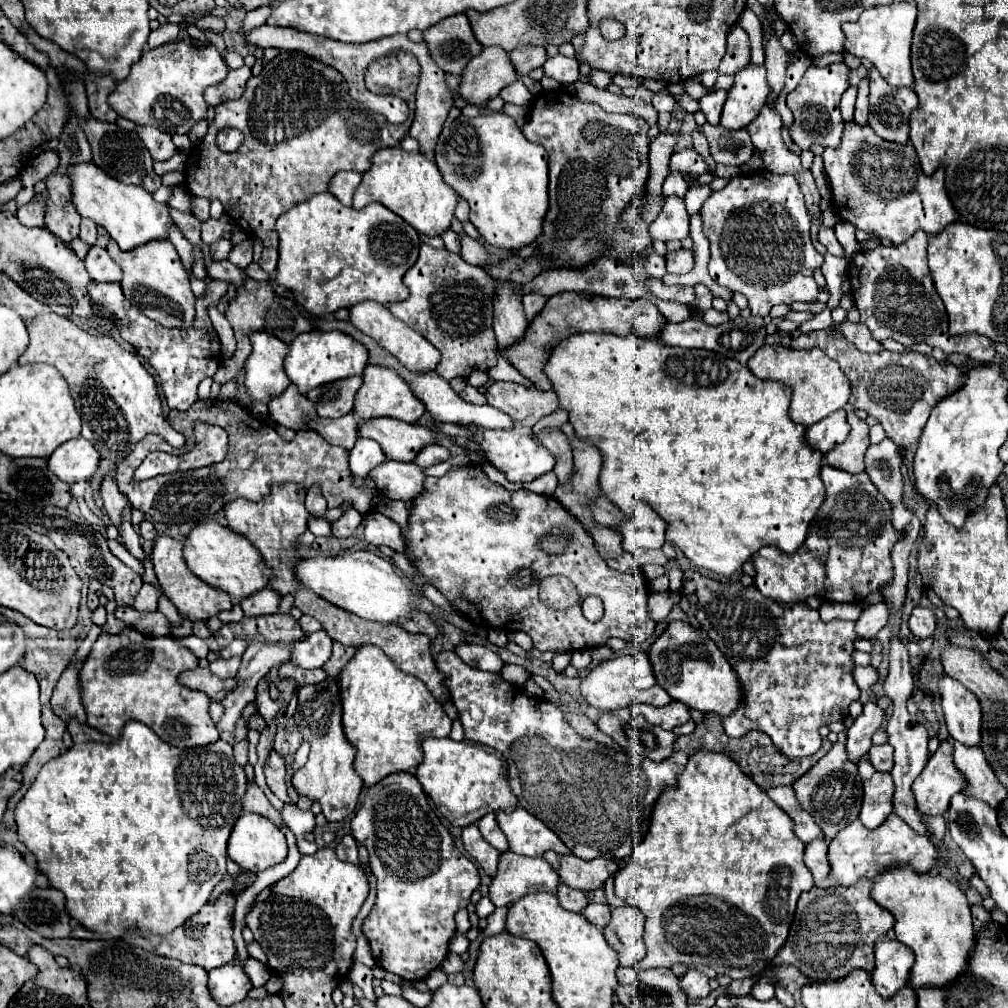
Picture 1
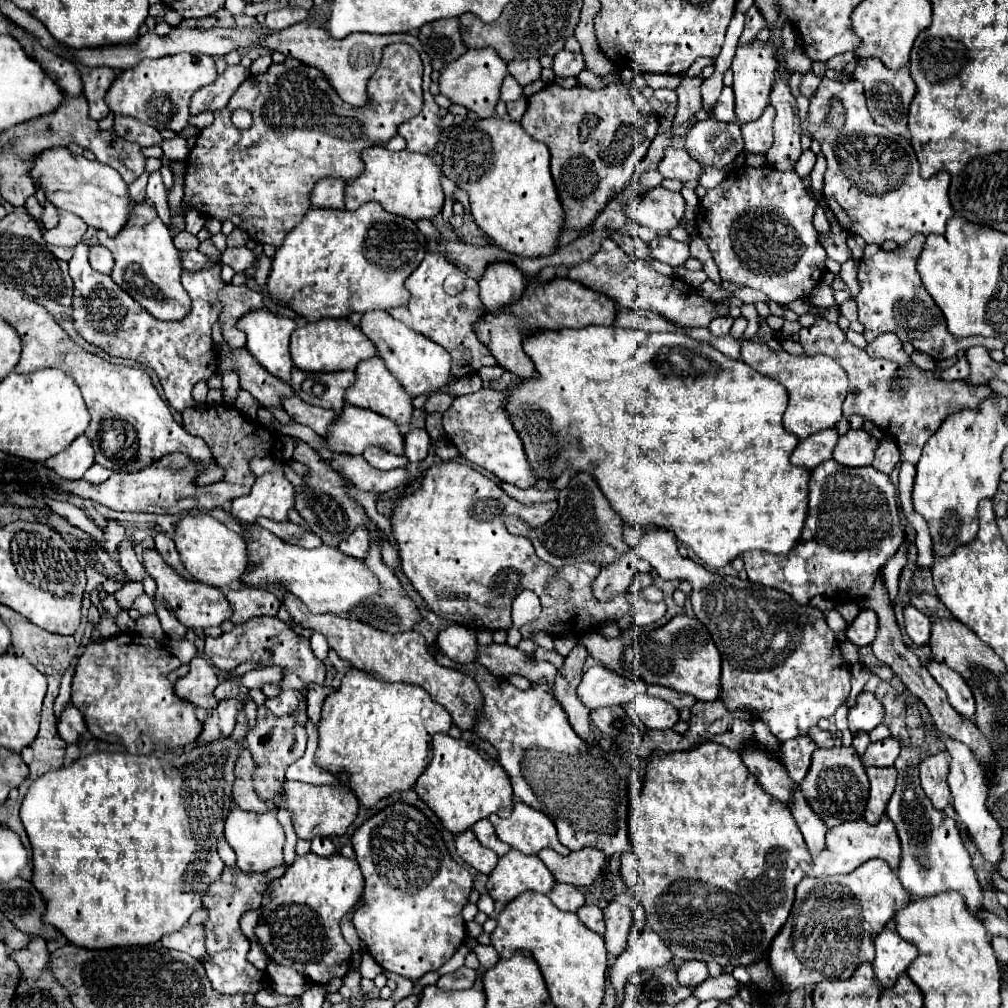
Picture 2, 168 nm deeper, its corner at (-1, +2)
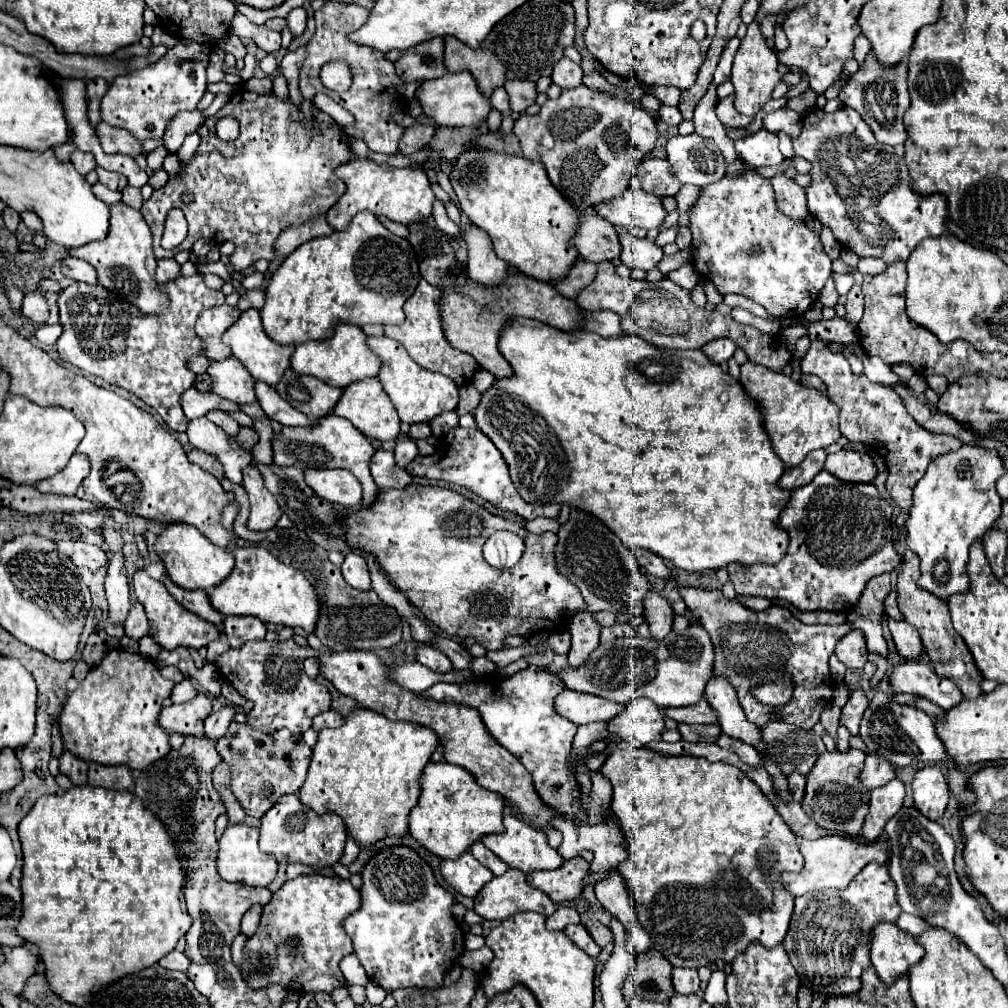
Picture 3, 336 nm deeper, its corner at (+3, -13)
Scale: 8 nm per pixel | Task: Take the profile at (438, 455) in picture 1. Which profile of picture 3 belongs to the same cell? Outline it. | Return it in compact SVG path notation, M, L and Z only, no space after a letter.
M397 440L397 446L395 446L393 454L395 454L397 466L405 468L417 456L417 446L415 446L413 440Z

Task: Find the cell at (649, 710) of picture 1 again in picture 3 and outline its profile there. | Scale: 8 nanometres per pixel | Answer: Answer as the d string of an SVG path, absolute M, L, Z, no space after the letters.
M645 698L631 700L621 714L607 722L607 730L623 740L637 744L649 744L661 740L661 730L665 728L663 712Z

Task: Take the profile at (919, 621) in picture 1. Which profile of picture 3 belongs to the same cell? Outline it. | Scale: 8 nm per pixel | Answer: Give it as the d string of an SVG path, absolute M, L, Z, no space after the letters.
M889 618L889 630L891 630L891 638L895 642L895 648L899 652L901 658L905 660L911 660L911 658L917 658L921 656L923 652L923 644L921 644L921 638L919 638L919 632L911 626L911 624L905 624L903 620L893 620Z

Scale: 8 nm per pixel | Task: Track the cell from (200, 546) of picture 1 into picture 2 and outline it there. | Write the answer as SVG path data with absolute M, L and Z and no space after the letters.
M201 513L201 515L187 515L177 523L177 529L173 531L173 541L175 547L181 555L181 561L187 569L187 573L207 585L213 587L225 587L231 583L239 583L243 573L247 571L247 543L245 539L227 529L221 521L217 521L215 517Z

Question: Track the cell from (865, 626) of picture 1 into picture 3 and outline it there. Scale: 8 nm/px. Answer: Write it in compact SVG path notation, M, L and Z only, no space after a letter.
M851 630L847 636L843 636L835 646L835 656L853 670L859 670L867 662L867 644L861 630Z

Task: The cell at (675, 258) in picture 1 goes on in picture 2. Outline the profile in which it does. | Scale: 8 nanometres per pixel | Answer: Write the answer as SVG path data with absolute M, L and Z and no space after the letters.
M661 237L661 239L655 239L649 243L651 247L651 253L655 259L671 265L671 267L681 267L685 265L685 261L689 259L689 245L687 243L681 243L681 241L675 241L671 237Z

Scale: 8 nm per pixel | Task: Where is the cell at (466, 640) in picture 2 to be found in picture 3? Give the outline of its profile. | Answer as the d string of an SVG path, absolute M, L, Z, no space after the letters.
M423 644L415 650L415 660L435 672L451 672L453 670L451 660L443 652L439 652L437 648L433 648L429 644Z

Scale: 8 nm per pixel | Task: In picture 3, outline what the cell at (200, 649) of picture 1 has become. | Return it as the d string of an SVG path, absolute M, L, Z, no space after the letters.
M185 678L183 682L175 684L173 694L171 694L171 700L173 700L173 702L177 702L177 704L183 704L183 702L189 702L193 696L197 696L197 690L193 688L191 680L187 680L187 678Z

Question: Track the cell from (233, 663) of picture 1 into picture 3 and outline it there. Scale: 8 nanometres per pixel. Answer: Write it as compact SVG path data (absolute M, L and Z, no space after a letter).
M223 706L217 712L211 712L209 718L205 720L205 738L217 742L229 728L229 724L235 718L235 708L233 706Z

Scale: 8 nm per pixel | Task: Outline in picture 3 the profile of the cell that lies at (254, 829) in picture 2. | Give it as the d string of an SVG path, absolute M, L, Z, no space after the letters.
M231 824L219 838L217 872L227 882L239 882L245 886L269 886L277 876L277 862L259 850L259 828L247 824Z

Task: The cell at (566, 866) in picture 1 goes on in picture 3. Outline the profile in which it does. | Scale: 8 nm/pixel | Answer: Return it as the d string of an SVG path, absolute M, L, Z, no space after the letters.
M571 858L563 862L557 870L539 870L533 874L527 874L529 886L545 892L553 902L565 902L573 900L583 890L583 876L589 872L589 862L583 858Z

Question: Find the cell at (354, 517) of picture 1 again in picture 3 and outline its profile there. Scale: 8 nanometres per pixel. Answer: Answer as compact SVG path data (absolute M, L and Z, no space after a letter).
M347 554L345 556L345 562L341 566L343 570L343 578L349 586L361 590L361 592L367 592L371 590L371 578L369 578L369 568L367 568L367 562L363 556L359 554Z

